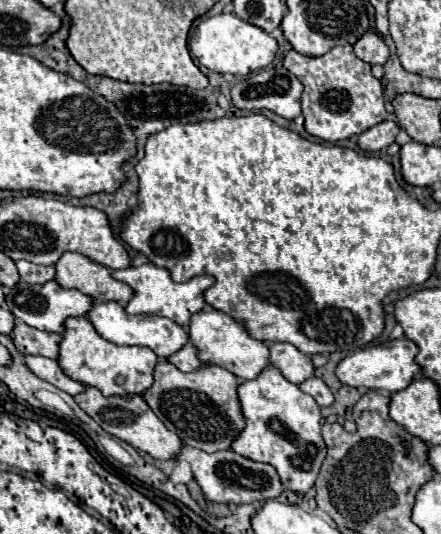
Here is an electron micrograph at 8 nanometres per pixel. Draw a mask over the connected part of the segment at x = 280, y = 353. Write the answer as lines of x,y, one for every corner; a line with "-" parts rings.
274,342
270,344
270,362
282,374
292,382
292,384
302,384
310,376
314,376
314,364
312,356
296,350
296,346
288,342

